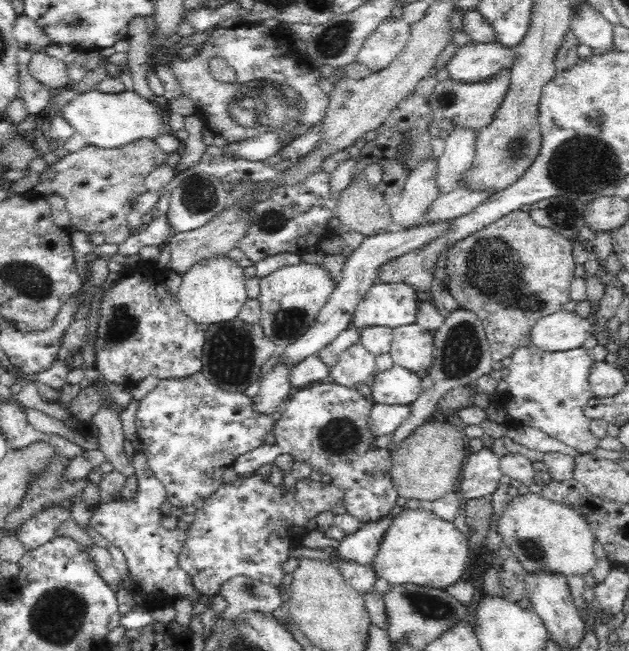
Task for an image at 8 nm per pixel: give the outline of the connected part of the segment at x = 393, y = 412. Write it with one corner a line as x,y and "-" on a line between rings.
374,402
368,417
373,436
391,435
410,414
409,405
385,405

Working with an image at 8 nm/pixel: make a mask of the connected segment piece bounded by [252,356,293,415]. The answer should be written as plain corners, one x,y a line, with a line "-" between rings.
281,356
278,363
259,380
259,391
252,398
254,409
258,413
271,415
276,411
278,405
286,398
290,397
292,390
290,388
290,374
292,367
282,363

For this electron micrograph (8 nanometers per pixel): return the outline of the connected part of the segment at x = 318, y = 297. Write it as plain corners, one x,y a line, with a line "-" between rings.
302,262
297,266
286,266
261,278
261,291
257,299
261,306
259,326
279,350
293,344
316,320
321,308
329,299
337,283
321,265

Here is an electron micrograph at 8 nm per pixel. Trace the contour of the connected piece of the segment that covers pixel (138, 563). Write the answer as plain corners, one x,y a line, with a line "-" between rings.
135,451
132,463
138,480
136,494
128,500
118,498
96,505
88,520
88,528
94,528
109,543
121,549
129,569
128,576
136,584
134,592
144,596
147,601
142,605
144,608
149,610
152,606
172,604
183,595
190,598
193,606
202,594
195,589
192,577
178,565
178,556
187,537
186,531
179,527
173,530
162,527
160,520
165,514
160,506
167,500
165,487
150,469
142,451

